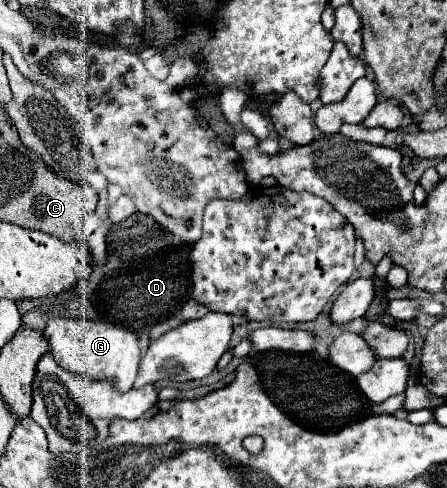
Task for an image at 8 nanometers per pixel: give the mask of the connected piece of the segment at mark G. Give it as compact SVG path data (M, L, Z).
M54 317L46 321L42 335L48 341L48 351L52 353L52 357L60 367L90 381L92 379L112 381L114 389L120 393L126 393L132 389L138 375L138 363L140 363L138 337L132 331L106 321Z

